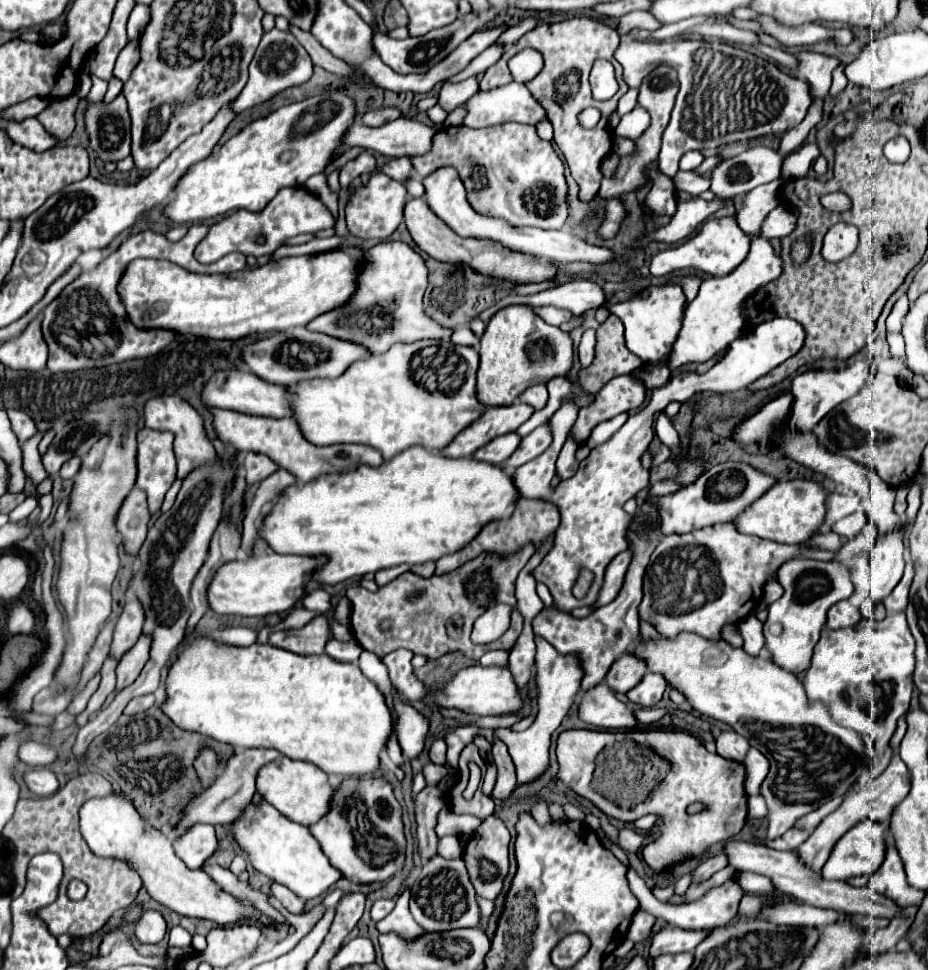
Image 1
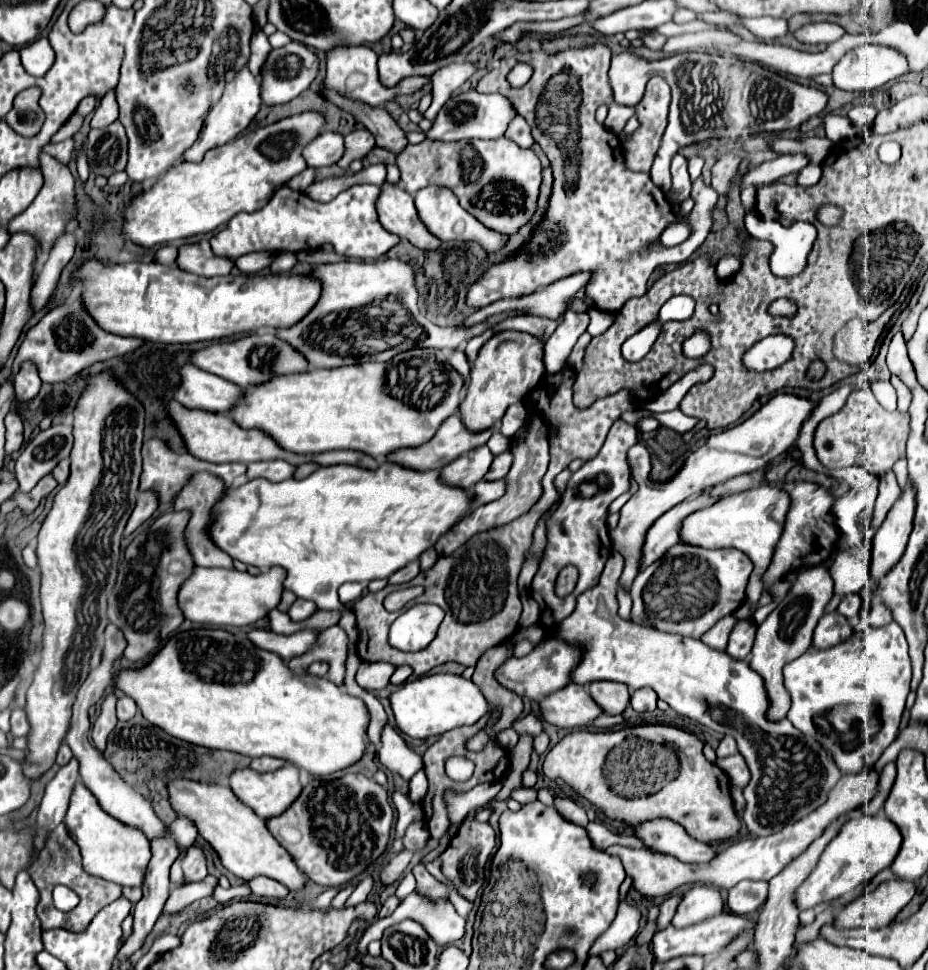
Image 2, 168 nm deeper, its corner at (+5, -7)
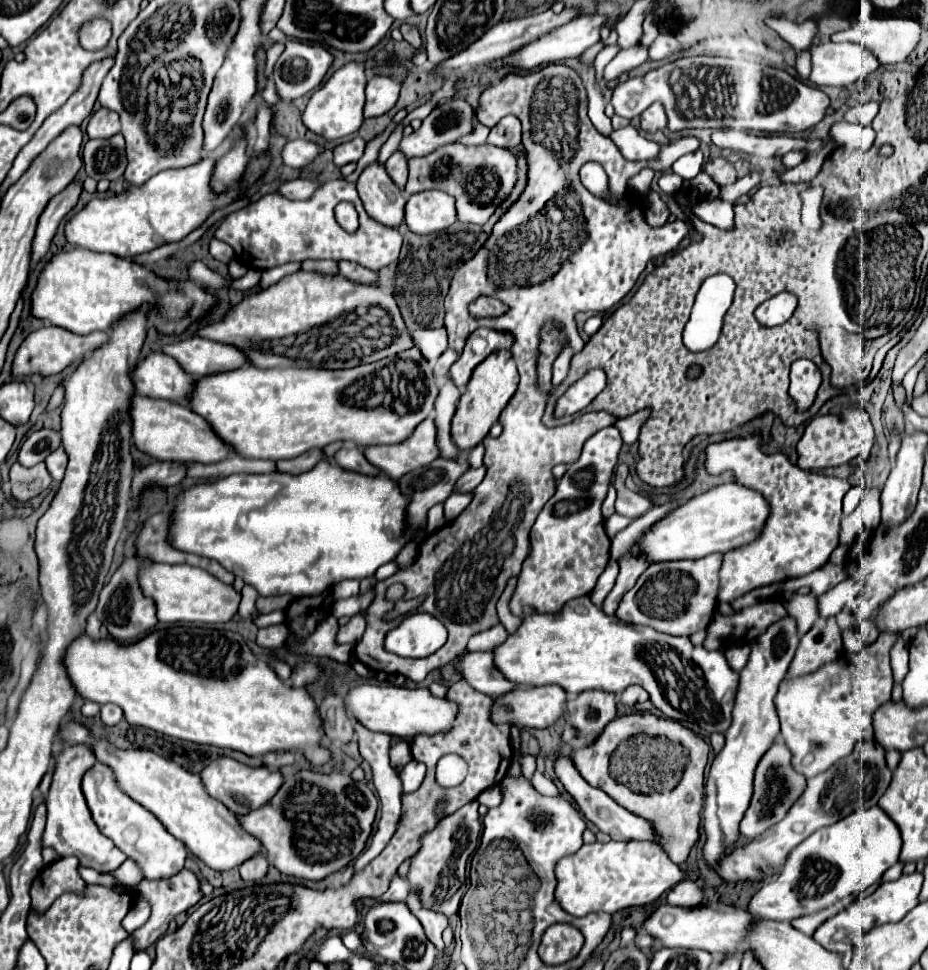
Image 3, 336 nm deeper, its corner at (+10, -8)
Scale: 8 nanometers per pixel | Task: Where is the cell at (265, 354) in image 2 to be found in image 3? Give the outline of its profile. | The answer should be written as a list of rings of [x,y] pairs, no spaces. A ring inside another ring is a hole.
[[[189,338],[163,348],[165,354],[175,358],[181,368],[197,378],[221,374],[249,366],[249,358],[233,344],[223,344],[207,338]]]

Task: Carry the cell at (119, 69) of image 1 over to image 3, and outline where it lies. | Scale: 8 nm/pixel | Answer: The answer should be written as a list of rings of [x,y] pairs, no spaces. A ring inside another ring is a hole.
[[[99,108],[91,114],[87,124],[89,138],[109,138],[119,132],[119,116],[109,108]]]

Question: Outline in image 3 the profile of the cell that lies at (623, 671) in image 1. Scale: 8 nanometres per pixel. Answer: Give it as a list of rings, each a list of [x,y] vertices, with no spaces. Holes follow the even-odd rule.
[[[593,690],[593,692],[581,692],[575,700],[567,702],[567,714],[573,722],[573,726],[581,732],[579,740],[581,744],[589,744],[597,738],[597,734],[615,720],[615,706],[617,696],[613,692],[605,690]]]

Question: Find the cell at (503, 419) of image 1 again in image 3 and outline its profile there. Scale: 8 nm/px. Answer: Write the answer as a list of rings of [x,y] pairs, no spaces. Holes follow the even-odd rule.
[[[433,416],[423,420],[413,436],[407,440],[407,444],[393,444],[393,446],[381,446],[381,448],[365,448],[365,458],[381,468],[387,476],[393,476],[393,480],[405,476],[407,472],[421,468],[441,456],[441,450],[437,446],[437,426]]]

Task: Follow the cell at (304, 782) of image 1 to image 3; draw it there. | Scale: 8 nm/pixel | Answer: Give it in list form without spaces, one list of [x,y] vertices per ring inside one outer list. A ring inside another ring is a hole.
[[[227,756],[213,760],[205,768],[205,772],[201,772],[201,778],[205,782],[207,792],[215,800],[223,802],[237,816],[245,816],[245,814],[261,808],[261,804],[267,804],[283,784],[283,774],[279,770],[269,770],[265,766],[251,768],[251,766],[245,766],[233,758],[227,758]]]

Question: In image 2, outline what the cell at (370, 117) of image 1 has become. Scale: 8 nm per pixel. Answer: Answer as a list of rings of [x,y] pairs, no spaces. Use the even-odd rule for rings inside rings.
[[[366,129],[352,131],[350,135],[344,137],[344,143],[346,143],[346,151],[344,151],[342,159],[338,161],[338,165],[342,169],[348,169],[348,165],[354,159],[362,159],[374,147],[374,135],[370,131],[366,131]]]

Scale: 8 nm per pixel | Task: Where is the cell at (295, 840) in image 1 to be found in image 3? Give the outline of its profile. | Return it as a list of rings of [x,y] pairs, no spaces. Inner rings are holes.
[[[69,722],[61,726],[57,740],[67,744],[89,744],[99,762],[113,768],[115,778],[123,792],[127,792],[135,802],[143,804],[149,812],[153,812],[159,822],[181,840],[189,852],[199,856],[209,868],[217,872],[227,872],[239,868],[243,862],[253,856],[265,852],[261,840],[247,830],[243,830],[239,818],[229,812],[219,800],[213,800],[205,790],[205,784],[199,774],[191,774],[181,766],[157,756],[151,750],[117,750],[111,748],[107,740],[99,740],[89,734],[89,730],[77,722]]]

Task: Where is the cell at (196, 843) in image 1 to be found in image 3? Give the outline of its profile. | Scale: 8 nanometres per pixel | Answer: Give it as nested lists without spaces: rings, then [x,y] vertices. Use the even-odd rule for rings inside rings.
[[[79,866],[79,872],[81,872],[81,878],[83,878],[87,884],[101,884],[101,886],[105,886],[105,888],[111,888],[113,892],[131,894],[133,898],[147,900],[147,902],[151,904],[151,908],[153,908],[151,918],[147,920],[145,926],[141,926],[139,930],[135,930],[135,934],[133,934],[133,936],[135,936],[137,950],[145,950],[147,946],[151,946],[153,942],[157,942],[157,940],[165,934],[169,922],[171,922],[179,912],[189,910],[191,906],[195,906],[195,904],[203,898],[199,878],[197,878],[191,870],[187,870],[187,868],[183,868],[179,874],[175,874],[175,876],[171,876],[171,878],[165,878],[165,880],[143,880],[143,882],[137,884],[137,886],[125,886],[123,882],[119,882],[117,878],[113,878],[113,874],[97,874],[97,872],[93,872],[91,868],[81,868],[81,866]]]

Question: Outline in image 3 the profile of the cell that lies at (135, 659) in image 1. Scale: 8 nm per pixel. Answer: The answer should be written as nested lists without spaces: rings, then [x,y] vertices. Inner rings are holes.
[[[73,744],[61,750],[55,764],[53,784],[47,794],[47,826],[43,832],[43,846],[51,846],[59,856],[77,856],[81,866],[93,868],[99,874],[113,874],[127,860],[127,856],[99,832],[85,804],[85,796],[81,792],[81,776],[93,764],[95,752],[89,744]]]

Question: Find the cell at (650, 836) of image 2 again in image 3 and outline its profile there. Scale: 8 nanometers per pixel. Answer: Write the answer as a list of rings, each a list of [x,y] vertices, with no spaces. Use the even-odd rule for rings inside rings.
[[[561,756],[559,760],[555,760],[555,772],[559,776],[559,780],[565,784],[565,790],[575,798],[575,802],[579,804],[581,812],[585,814],[585,818],[589,822],[593,822],[601,832],[609,834],[613,840],[617,842],[631,842],[631,840],[643,840],[643,842],[651,842],[651,844],[661,844],[661,834],[657,832],[655,824],[647,818],[641,818],[629,810],[625,810],[623,806],[619,806],[617,802],[613,802],[603,790],[589,786],[581,774],[577,772],[577,768],[573,766],[573,762],[569,760],[569,756]]]

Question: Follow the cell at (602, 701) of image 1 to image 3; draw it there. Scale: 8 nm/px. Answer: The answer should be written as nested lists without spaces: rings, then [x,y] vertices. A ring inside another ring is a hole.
[[[533,686],[495,700],[493,720],[513,726],[549,728],[565,714],[567,692],[559,686]]]

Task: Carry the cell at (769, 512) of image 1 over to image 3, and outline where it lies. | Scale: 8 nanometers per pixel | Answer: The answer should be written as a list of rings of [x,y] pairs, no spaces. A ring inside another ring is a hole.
[[[733,482],[721,484],[707,490],[705,494],[691,498],[689,502],[675,508],[669,516],[659,520],[643,536],[643,540],[637,542],[633,552],[645,554],[651,562],[703,558],[713,552],[729,552],[759,538],[769,518],[769,510],[771,506],[761,492]]]

